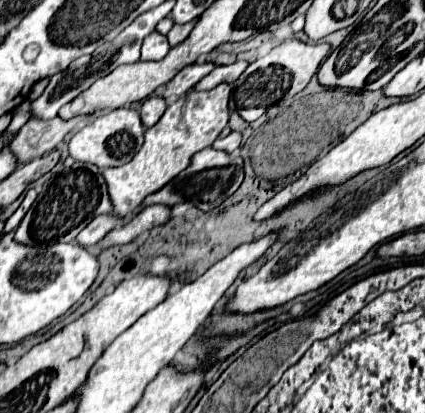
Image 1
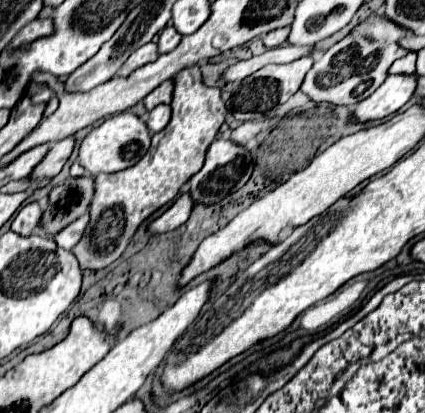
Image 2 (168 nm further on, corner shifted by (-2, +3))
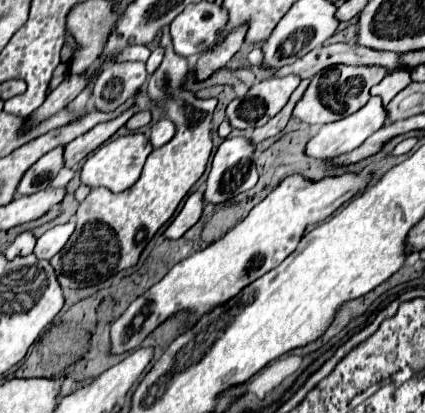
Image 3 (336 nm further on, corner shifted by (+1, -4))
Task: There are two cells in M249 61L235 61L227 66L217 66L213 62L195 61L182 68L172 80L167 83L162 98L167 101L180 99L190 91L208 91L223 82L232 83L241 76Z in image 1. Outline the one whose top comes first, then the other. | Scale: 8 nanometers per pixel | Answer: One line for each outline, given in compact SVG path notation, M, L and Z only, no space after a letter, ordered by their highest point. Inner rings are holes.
M200 60L189 64L189 66L185 66L185 68L182 68L182 70L167 83L162 98L171 101L184 97L184 94L192 91L192 88L197 85L197 82L202 80L206 74L212 72L215 67L217 67L217 64L213 62L200 62Z
M235 61L227 66L217 66L212 72L206 74L202 80L197 82L197 85L192 88L192 91L208 91L223 82L232 83L241 76L245 71L245 67L249 66L249 61Z

